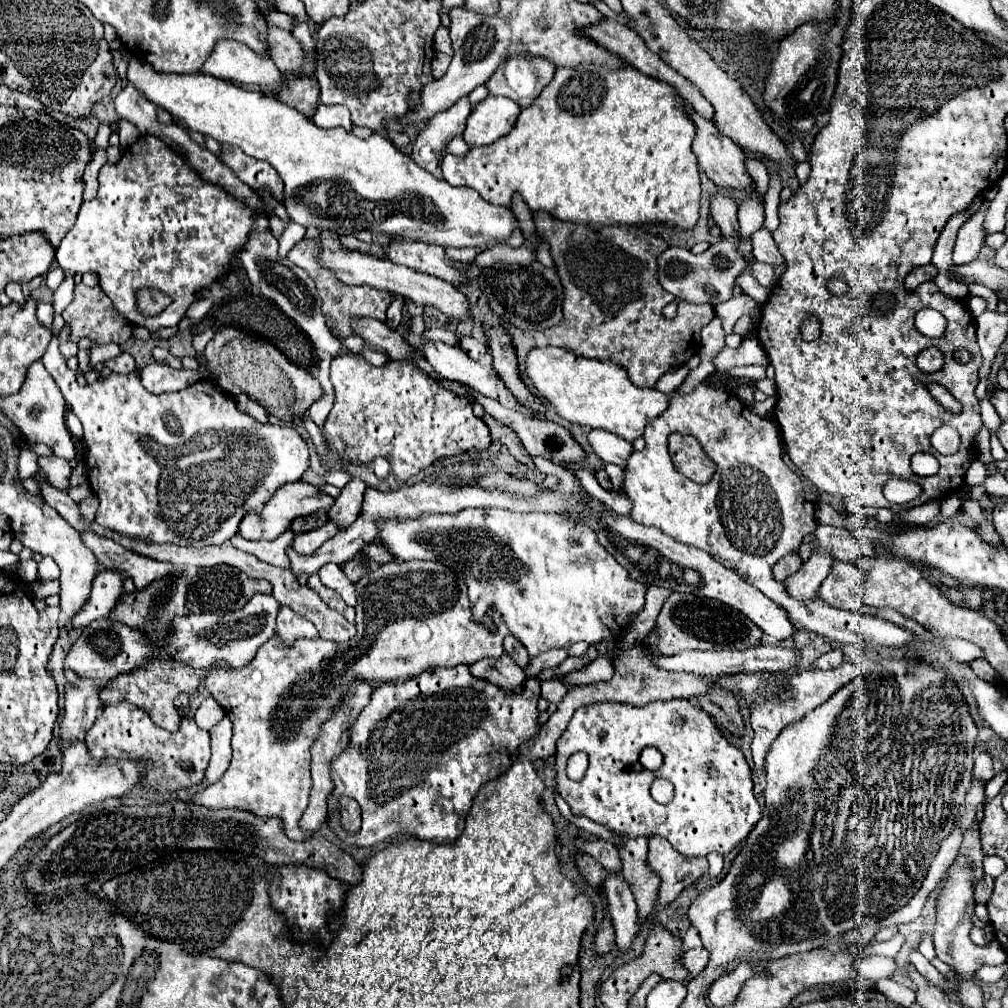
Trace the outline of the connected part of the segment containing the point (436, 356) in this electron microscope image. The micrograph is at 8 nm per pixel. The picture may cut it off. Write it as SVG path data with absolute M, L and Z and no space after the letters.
M425 341L421 351L423 357L431 363L431 367L445 379L459 381L483 393L485 397L497 399L497 389L495 389L497 377L491 373L489 367L483 367L473 359L469 359L465 351L441 341Z

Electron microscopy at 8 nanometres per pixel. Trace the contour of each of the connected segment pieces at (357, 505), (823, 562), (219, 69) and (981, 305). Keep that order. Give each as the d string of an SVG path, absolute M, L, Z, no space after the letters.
M359 479L349 481L349 483L341 489L341 495L335 499L335 505L333 505L331 511L327 513L327 519L333 521L333 523L339 527L339 531L347 529L347 527L359 517L365 489L367 489L365 483L359 481Z
M813 553L809 561L805 561L795 575L785 579L787 593L803 603L815 599L817 589L831 571L831 563L833 559L827 553Z
M219 39L199 71L217 79L235 79L255 85L275 87L281 83L279 69L269 57L263 53L255 55L255 51L245 43L241 45L231 39Z
M970 296L968 302L969 310L974 317L978 317L986 311L987 302L978 296Z

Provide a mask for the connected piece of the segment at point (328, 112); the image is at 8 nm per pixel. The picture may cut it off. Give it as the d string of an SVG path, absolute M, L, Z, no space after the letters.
M319 103L315 115L313 115L315 125L323 127L323 129L331 129L331 127L343 127L345 131L351 131L351 119L349 119L349 111L343 105L323 105Z

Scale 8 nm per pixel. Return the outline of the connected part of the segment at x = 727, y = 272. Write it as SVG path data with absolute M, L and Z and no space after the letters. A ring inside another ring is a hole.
M721 237L721 241L713 243L705 253L695 255L683 247L667 247L657 259L657 275L659 283L665 291L673 293L679 299L689 303L707 303L715 307L717 303L729 301L733 297L735 279L747 267L747 259L737 249L735 237Z

